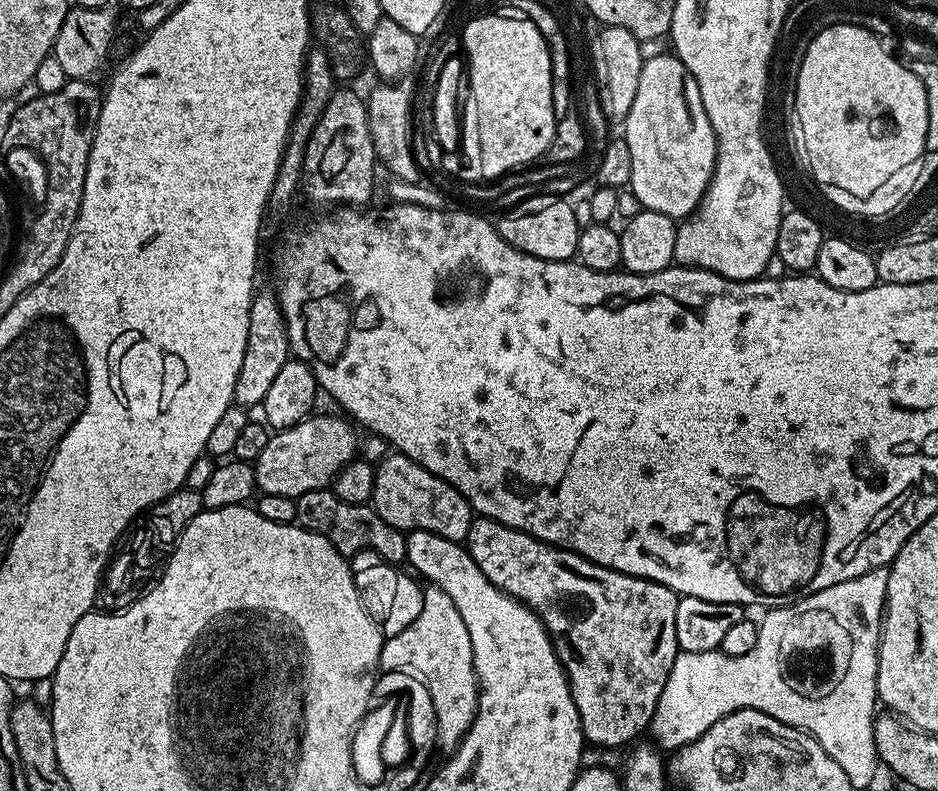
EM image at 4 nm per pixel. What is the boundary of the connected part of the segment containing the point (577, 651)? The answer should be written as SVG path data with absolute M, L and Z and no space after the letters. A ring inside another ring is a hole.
M477 515L473 519L466 539L466 547L469 554L474 558L474 562L478 562L478 570L482 570L482 574L486 574L486 578L490 578L490 582L494 582L494 586L498 586L503 592L510 594L516 600L522 601L530 611L536 612L540 621L544 623L544 629L547 630L548 636L552 640L556 656L560 659L560 665L564 668L564 673L568 675L568 685L572 691L574 702L578 706L580 728L584 732L585 741L601 750L620 750L623 744L629 743L628 745L631 745L637 739L635 736L643 728L645 731L651 725L656 703L666 686L666 678L670 674L678 655L676 635L674 634L674 610L678 599L677 593L658 582L645 580L643 576L627 576L624 572L615 572L613 568L598 566L576 552L567 552L565 548L556 548L552 544L542 544L530 534L520 532L516 528L508 528L488 516Z

